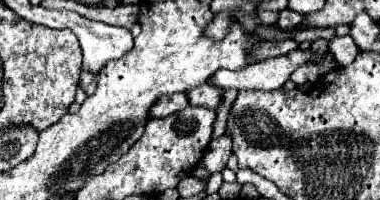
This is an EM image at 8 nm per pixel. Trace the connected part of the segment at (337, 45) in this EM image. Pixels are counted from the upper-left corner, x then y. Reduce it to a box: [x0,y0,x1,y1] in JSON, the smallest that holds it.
[330,35,358,67]

